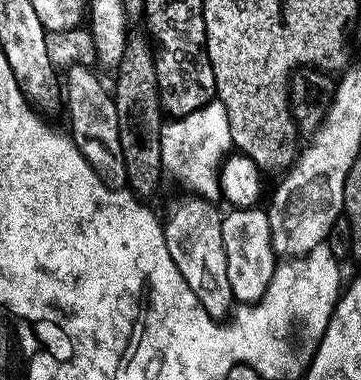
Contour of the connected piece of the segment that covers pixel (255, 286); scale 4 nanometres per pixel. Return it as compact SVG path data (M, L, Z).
M231 208L223 214L221 224L221 244L225 246L225 269L229 272L229 288L233 288L235 302L250 304L265 296L265 288L269 288L269 280L273 280L273 272L277 265L277 255L269 236L269 220L263 208Z

